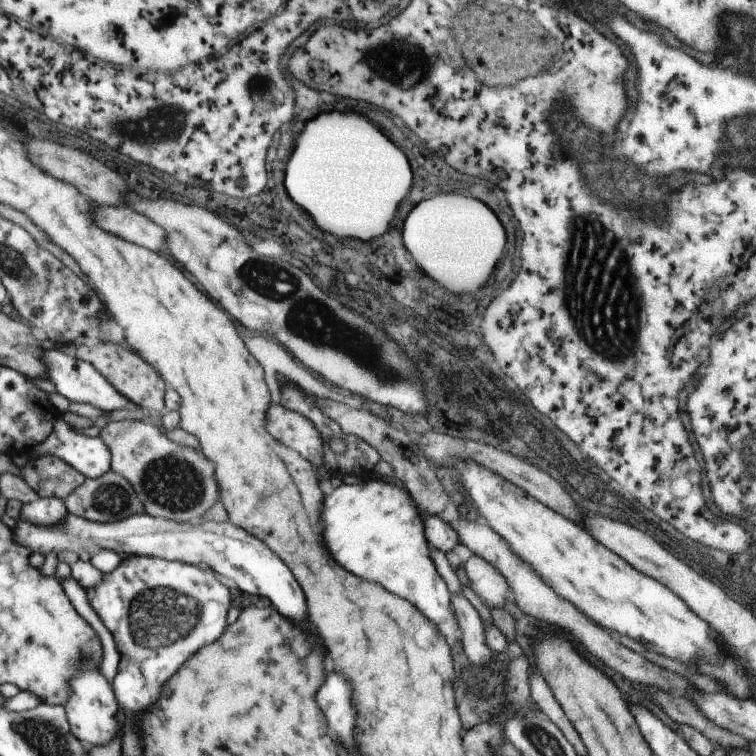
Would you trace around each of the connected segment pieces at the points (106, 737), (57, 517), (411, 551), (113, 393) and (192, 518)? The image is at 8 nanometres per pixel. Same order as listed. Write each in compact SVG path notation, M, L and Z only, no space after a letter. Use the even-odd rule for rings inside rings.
M82 670L80 674L76 674L76 678L72 680L72 690L75 695L72 700L65 704L68 708L68 718L72 722L72 730L80 740L87 746L104 746L108 742L114 740L114 732L116 732L116 710L118 710L118 702L112 694L112 688L108 684L108 680L104 678L102 670Z
M44 497L32 504L24 503L22 518L40 526L58 526L71 514L64 498Z
M374 477L359 484L343 483L336 489L326 489L324 514L320 516L324 524L324 544L328 546L328 552L348 572L354 573L362 580L382 584L384 588L388 588L388 592L396 592L396 596L402 596L404 600L410 601L432 621L432 624L436 624L436 628L446 640L453 644L458 643L460 628L451 604L451 591L437 568L433 550L428 546L424 534L424 520L420 518L418 508L411 505L410 497L407 490L399 486L398 482L390 484Z
M61 350L46 351L46 364L48 364L48 378L56 385L58 393L63 394L66 398L74 402L84 402L92 404L103 411L111 410L131 410L136 408L136 404L132 400L127 400L126 396L122 396L116 388L106 378L104 374L86 360L82 360L79 356L70 356Z
M128 419L109 422L100 436L111 450L111 470L131 481L150 516L194 523L222 499L212 460L199 456L196 448L172 442L160 428Z

